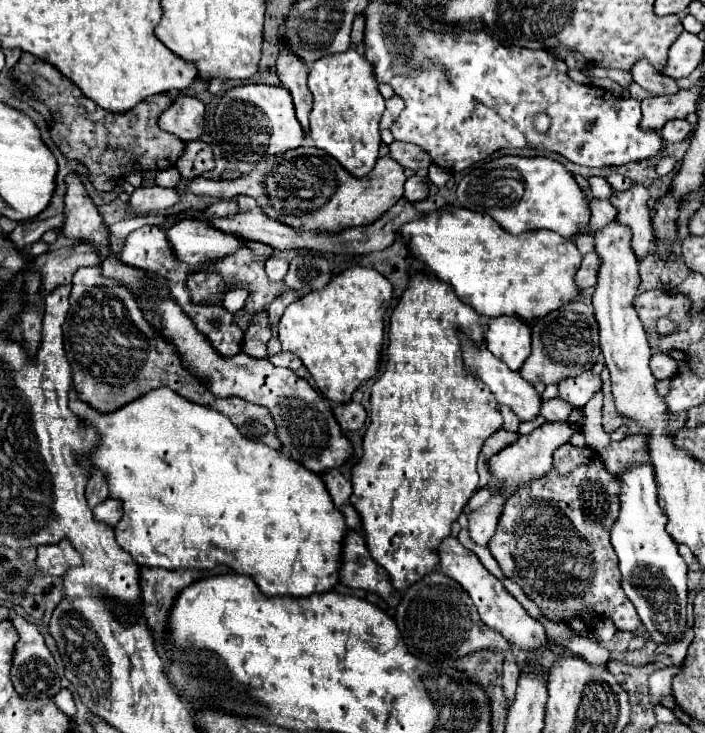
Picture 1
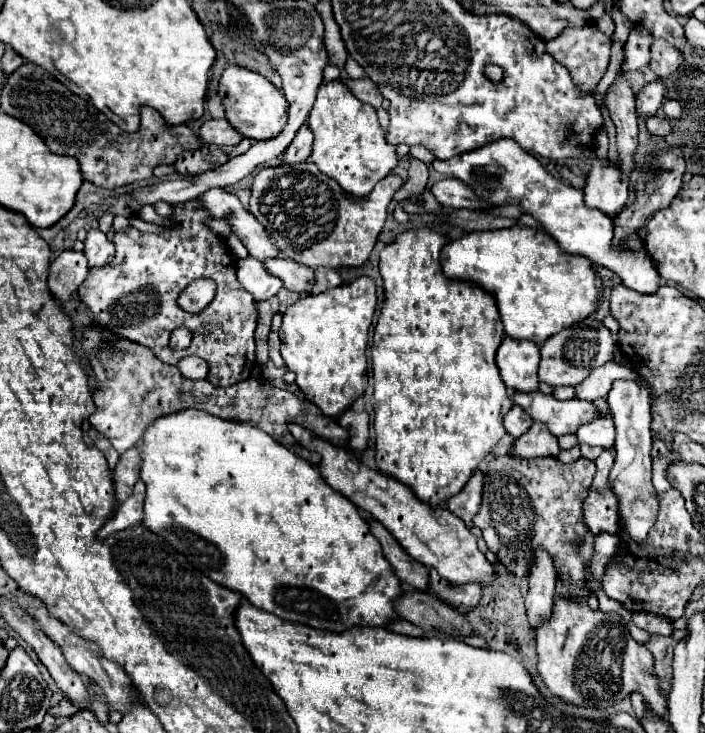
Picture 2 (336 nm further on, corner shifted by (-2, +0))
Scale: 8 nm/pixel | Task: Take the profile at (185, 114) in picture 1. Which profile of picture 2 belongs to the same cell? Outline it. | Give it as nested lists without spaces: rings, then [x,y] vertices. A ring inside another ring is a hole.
[[[208,120],[200,128],[200,138],[206,144],[236,146],[242,140],[242,134],[238,134],[234,128],[230,128],[226,120]]]

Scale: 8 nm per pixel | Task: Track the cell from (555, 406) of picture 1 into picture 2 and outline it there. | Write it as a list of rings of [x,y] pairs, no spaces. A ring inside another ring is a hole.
[[[610,416],[596,418],[592,424],[582,424],[576,432],[578,440],[590,446],[602,446],[602,448],[612,448],[614,446],[614,424]]]

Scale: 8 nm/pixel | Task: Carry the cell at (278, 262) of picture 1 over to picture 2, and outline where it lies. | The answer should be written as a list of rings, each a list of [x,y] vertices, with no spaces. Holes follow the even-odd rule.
[[[252,256],[236,262],[236,276],[242,288],[248,290],[256,302],[276,296],[282,288],[282,280],[278,280],[278,276],[268,274],[264,264],[260,260],[254,260]]]

